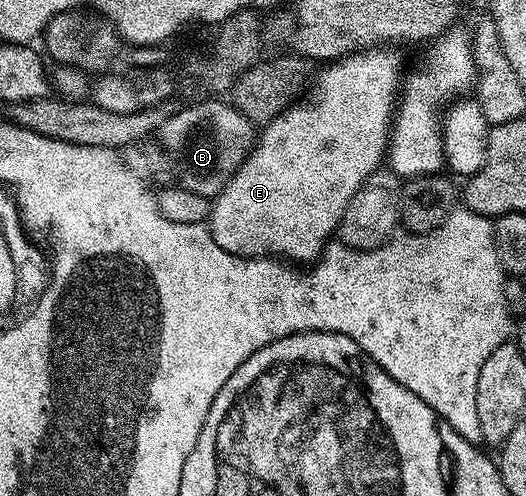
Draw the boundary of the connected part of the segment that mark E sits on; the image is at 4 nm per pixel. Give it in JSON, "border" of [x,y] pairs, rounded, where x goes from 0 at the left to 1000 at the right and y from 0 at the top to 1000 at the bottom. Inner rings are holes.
{"border":[[[713,95],[709,99],[684,99],[679,107],[662,107],[656,115],[644,115],[614,129],[606,137],[612,141],[606,147],[603,141],[595,149],[593,169],[580,181],[578,194],[561,202],[551,218],[542,220],[530,236],[519,236],[519,240],[506,246],[502,258],[489,270],[483,298],[468,315],[458,337],[437,355],[437,367],[414,387],[413,397],[405,399],[399,415],[395,460],[401,474],[411,482],[411,490],[418,490],[418,498],[426,498],[426,506],[443,510],[447,518],[517,518],[542,522],[551,530],[568,530],[567,526],[595,530],[612,516],[612,504],[637,476],[646,442],[654,433],[654,417],[662,417],[669,393],[677,393],[677,385],[684,385],[684,369],[692,369],[692,361],[700,361],[700,353],[713,349],[736,315],[741,290],[741,256],[753,218],[753,190],[759,185],[760,157],[768,147],[764,115],[749,99],[755,97]]]}

